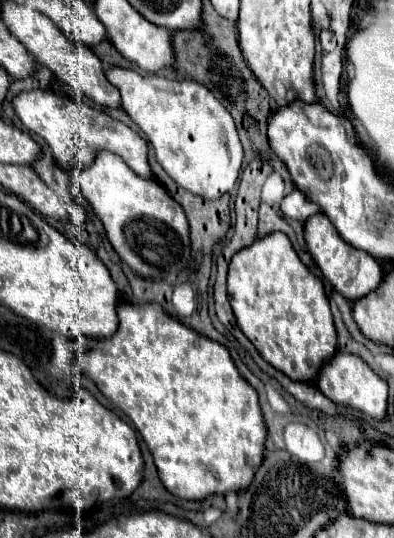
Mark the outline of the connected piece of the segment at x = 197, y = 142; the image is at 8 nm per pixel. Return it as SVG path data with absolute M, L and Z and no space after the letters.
M110 66L104 74L108 82L120 90L122 110L144 132L146 140L154 148L156 160L180 188L196 196L210 198L210 200L220 198L222 194L228 194L234 188L240 176L240 166L242 166L242 144L240 144L238 130L236 130L236 124L230 112L226 112L226 108L218 104L216 96L208 88L202 88L202 84L194 80L170 80L164 76L142 76L136 70L120 68L120 66Z

